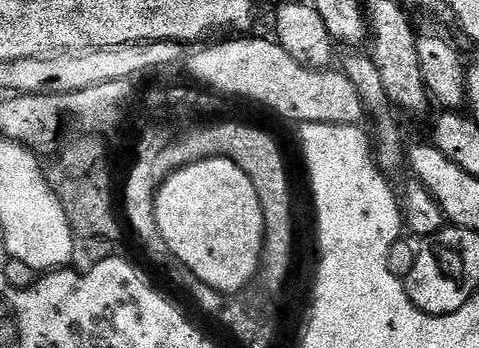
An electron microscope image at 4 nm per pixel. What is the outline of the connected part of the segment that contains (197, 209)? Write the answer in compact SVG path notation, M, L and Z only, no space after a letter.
M203 159L197 163L185 163L159 187L156 192L156 220L166 245L194 273L216 291L240 293L256 278L260 267L260 255L264 251L264 222L262 205L258 205L258 193L242 169L229 159Z

